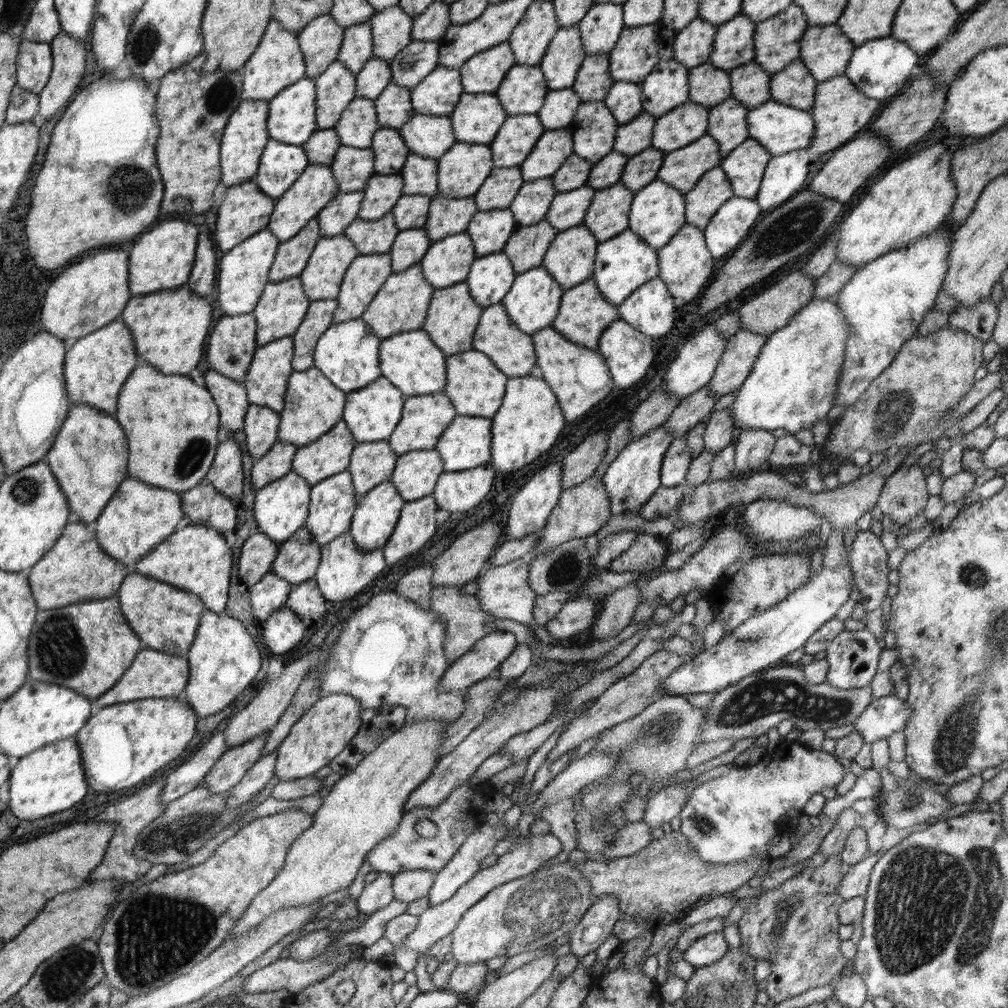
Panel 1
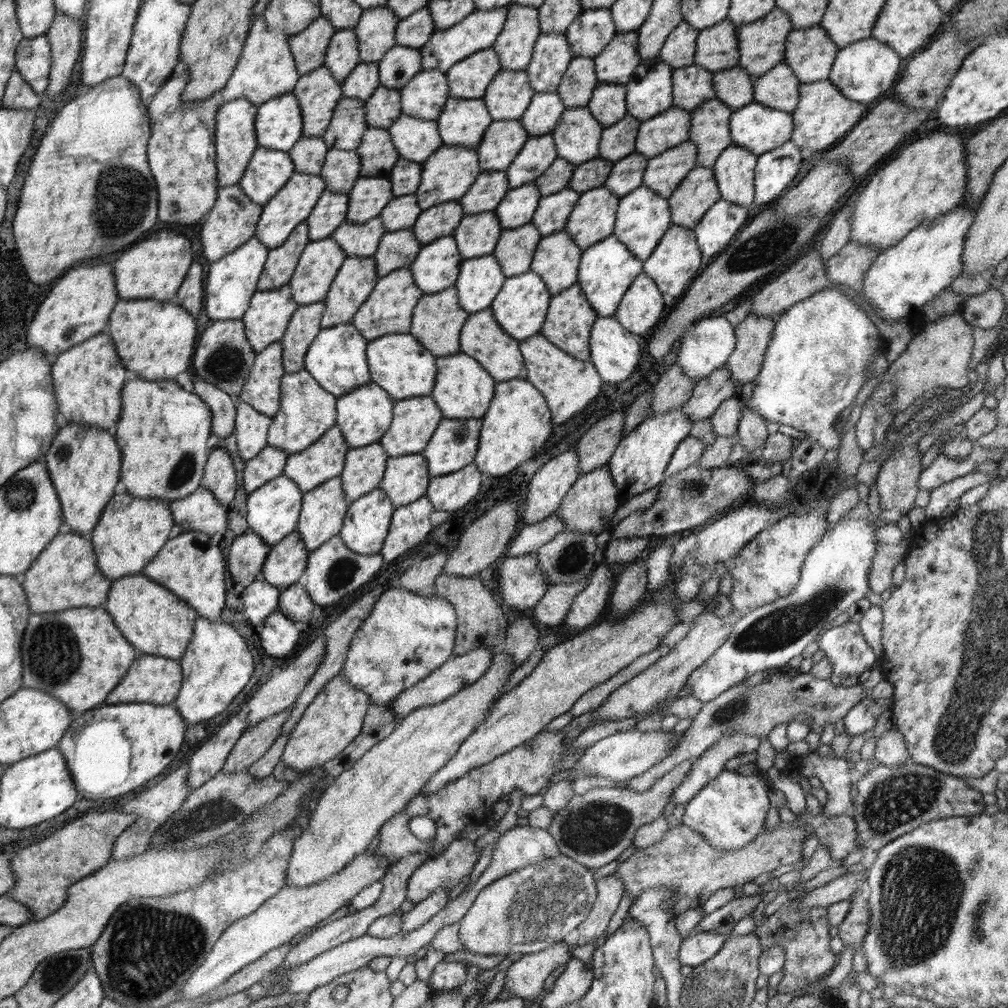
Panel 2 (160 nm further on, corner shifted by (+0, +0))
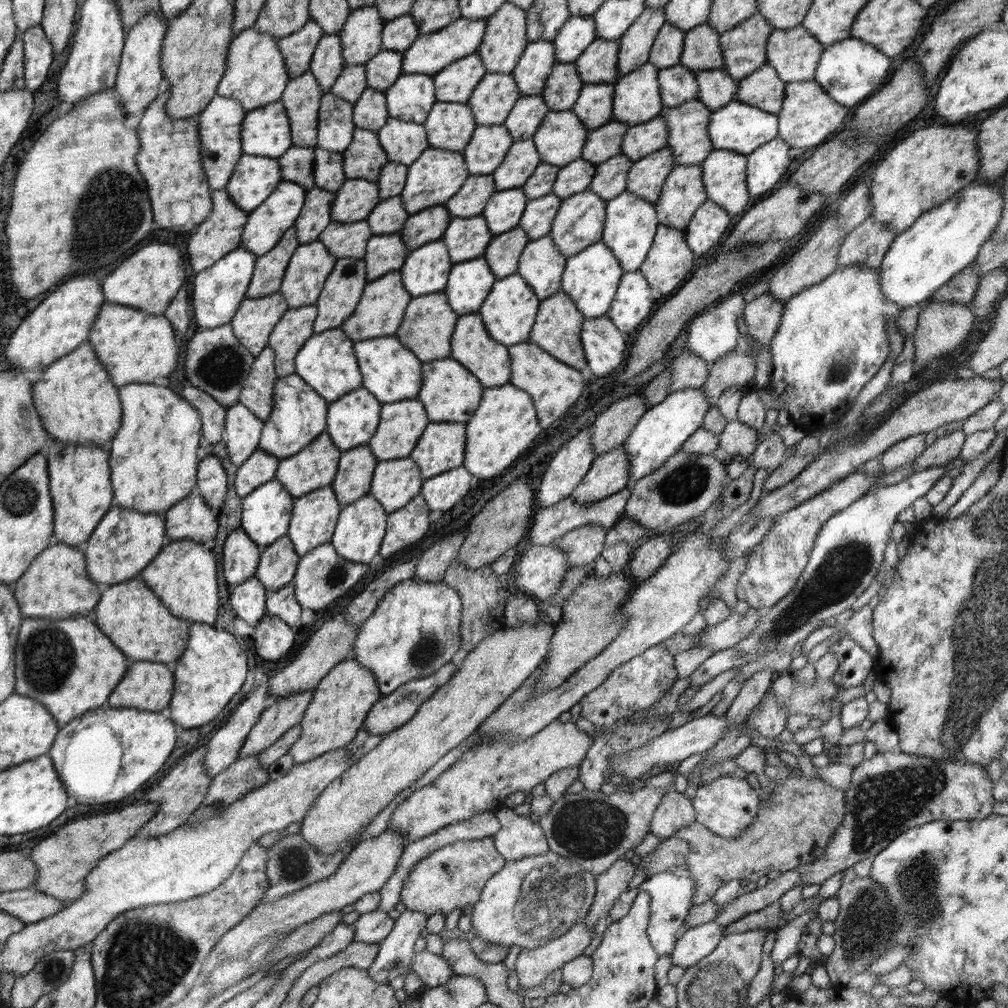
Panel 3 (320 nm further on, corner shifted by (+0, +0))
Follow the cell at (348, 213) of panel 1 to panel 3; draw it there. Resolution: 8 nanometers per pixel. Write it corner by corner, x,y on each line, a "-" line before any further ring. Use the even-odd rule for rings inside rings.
316,186
307,190
304,206
294,224
301,245
316,241
322,230
330,224
330,211
335,198
336,192

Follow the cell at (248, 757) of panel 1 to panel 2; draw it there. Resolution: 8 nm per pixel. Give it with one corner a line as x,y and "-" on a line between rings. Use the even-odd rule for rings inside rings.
290,705
281,713
270,715
256,726
247,727
230,751
220,773
232,774
247,769
253,762
265,754
281,733
284,722
295,711

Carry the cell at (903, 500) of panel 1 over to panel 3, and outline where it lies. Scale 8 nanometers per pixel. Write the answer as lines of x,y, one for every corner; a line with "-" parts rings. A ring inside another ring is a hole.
915,434
896,442
888,448
882,456
882,467
886,472
892,472
898,468
912,467
914,460
924,453
926,448
925,434

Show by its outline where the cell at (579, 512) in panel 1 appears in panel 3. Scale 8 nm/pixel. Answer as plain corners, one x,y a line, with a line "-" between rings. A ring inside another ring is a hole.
618,447
602,456
595,456
590,470
572,491
572,497
581,505
601,501
629,484
629,463
624,448

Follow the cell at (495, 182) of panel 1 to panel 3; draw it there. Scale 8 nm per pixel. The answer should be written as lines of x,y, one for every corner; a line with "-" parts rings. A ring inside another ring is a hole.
472,174
444,205
452,217
478,216
496,191
494,177
491,174

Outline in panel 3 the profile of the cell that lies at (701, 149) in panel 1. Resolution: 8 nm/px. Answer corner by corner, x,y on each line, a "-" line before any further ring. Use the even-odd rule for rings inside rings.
667,146
647,154
633,162
628,171
626,191
655,203
666,177
676,166
678,164
674,162
673,152

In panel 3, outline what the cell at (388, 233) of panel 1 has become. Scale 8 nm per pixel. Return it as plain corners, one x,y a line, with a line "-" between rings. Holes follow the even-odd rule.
366,220
352,223
330,221
317,240
337,259
362,259
372,235

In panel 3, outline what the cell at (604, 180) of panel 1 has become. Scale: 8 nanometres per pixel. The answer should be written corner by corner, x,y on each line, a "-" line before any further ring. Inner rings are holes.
577,158
565,164
558,171
556,182
551,193
558,198
568,198
573,194
581,193
589,188
592,177
596,170
596,164
586,162
582,158

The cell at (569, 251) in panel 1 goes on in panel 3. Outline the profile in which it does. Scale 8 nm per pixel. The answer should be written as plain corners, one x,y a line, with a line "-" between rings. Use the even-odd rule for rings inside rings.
548,234
538,240
528,241
519,258
517,273
526,279
528,286
538,295
540,300
561,290
561,280
567,257
562,254

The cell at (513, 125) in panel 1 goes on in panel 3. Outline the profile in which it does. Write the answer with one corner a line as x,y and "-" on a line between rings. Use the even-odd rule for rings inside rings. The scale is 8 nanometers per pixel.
503,124
476,125
469,144
461,152
469,174
492,174
504,160
513,142

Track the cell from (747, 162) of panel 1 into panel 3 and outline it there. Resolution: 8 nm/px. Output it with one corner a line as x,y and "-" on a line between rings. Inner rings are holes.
712,149
701,164
707,197
732,217
743,214
750,200
746,165
747,155
720,149

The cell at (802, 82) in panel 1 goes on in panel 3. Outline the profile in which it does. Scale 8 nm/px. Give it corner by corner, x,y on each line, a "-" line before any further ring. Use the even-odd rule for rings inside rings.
772,65
761,66
738,83
735,100
776,115
782,110
786,83

